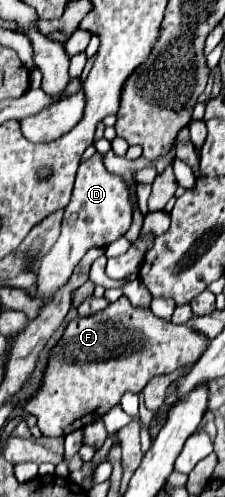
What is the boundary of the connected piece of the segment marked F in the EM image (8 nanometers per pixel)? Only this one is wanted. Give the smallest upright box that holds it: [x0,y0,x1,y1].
[23,295,209,437]

